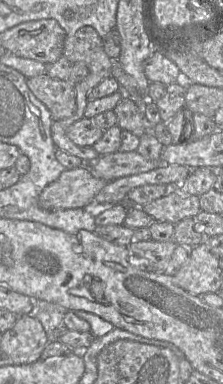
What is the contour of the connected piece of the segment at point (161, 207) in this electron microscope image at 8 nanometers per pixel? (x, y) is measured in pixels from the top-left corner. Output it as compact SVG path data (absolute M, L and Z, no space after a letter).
M170 188L163 197L145 204L142 209L155 221L176 224L186 218L195 218L201 211L200 197L182 194L178 189Z

